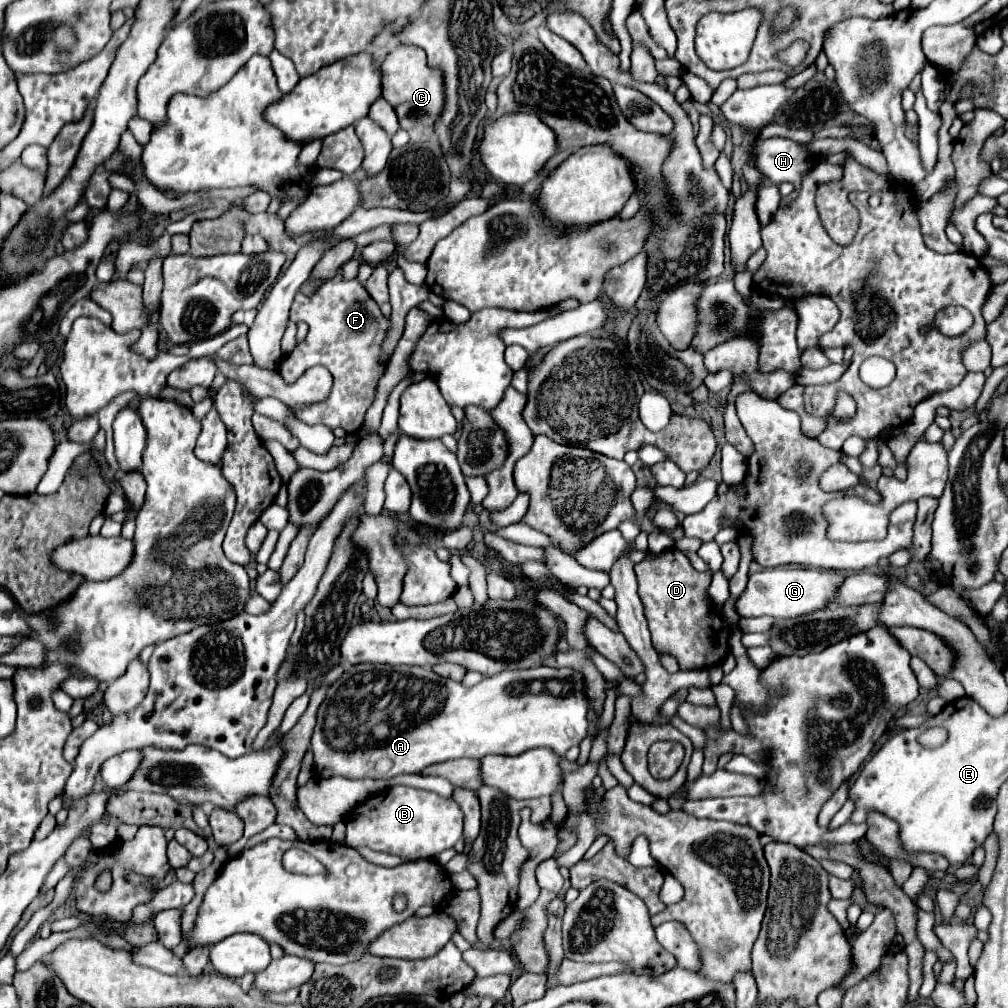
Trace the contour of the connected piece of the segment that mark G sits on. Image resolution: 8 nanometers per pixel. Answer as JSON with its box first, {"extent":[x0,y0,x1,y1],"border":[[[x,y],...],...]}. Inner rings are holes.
{"extent":[734,568,842,618],"border":[[[772,568],[754,572],[748,576],[748,584],[744,592],[736,598],[734,610],[742,618],[752,616],[772,616],[772,618],[794,618],[802,616],[806,612],[820,610],[822,606],[828,606],[834,600],[834,592],[838,588],[838,582],[842,582],[840,572],[820,572],[820,570],[806,570],[806,568]]]}

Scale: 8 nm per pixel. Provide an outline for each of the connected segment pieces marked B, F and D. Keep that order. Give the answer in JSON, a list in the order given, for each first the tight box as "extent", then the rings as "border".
[{"extent":[346,786,462,860],"border":[[[394,786],[366,802],[364,810],[346,820],[346,844],[368,846],[372,850],[402,856],[406,860],[432,858],[452,848],[462,838],[462,810],[454,800],[444,800],[436,792]]]},{"extent":[278,274,388,434],"border":[[[342,274],[326,280],[312,296],[296,294],[290,308],[292,322],[306,322],[310,326],[306,338],[296,344],[296,348],[282,356],[278,372],[286,384],[294,384],[302,372],[310,366],[324,366],[330,370],[334,384],[326,400],[318,404],[304,404],[290,408],[294,418],[304,424],[326,424],[330,428],[342,426],[348,434],[360,430],[366,410],[372,406],[376,384],[384,374],[384,368],[378,364],[380,344],[388,330],[388,320],[380,314],[378,304],[368,296],[364,286],[358,280],[342,280]]]},{"extent":[634,548,728,670],"border":[[[676,548],[660,554],[650,552],[640,564],[634,566],[634,572],[654,648],[660,654],[674,656],[682,670],[718,664],[728,652],[728,626],[706,600],[710,576],[696,572],[690,560]]]}]

